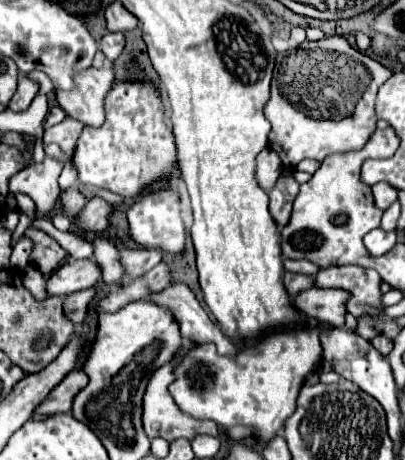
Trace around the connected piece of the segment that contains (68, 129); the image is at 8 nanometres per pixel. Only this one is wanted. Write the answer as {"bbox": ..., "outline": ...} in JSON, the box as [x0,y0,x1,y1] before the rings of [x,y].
{"bbox":[43,118,83,156],"outline":[[[65,118],[63,122],[51,126],[45,130],[45,136],[43,136],[43,144],[51,144],[51,142],[57,142],[61,146],[63,152],[67,152],[69,156],[73,156],[73,150],[75,150],[75,144],[77,144],[77,138],[81,134],[83,126],[73,120],[73,118]]]}

